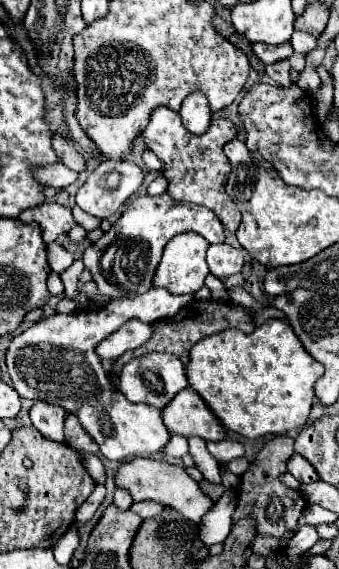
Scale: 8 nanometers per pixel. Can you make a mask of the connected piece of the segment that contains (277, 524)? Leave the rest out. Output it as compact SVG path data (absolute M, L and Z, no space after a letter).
M277 435L271 441L265 443L265 447L259 451L255 463L249 465L245 475L241 477L239 487L239 505L233 515L233 519L245 517L253 513L257 517L257 533L259 535L273 535L283 537L287 531L293 531L297 527L297 521L301 519L303 509L307 507L307 501L303 495L299 495L297 489L289 489L279 481L279 475L285 473L287 461L293 455L293 439L285 435Z

